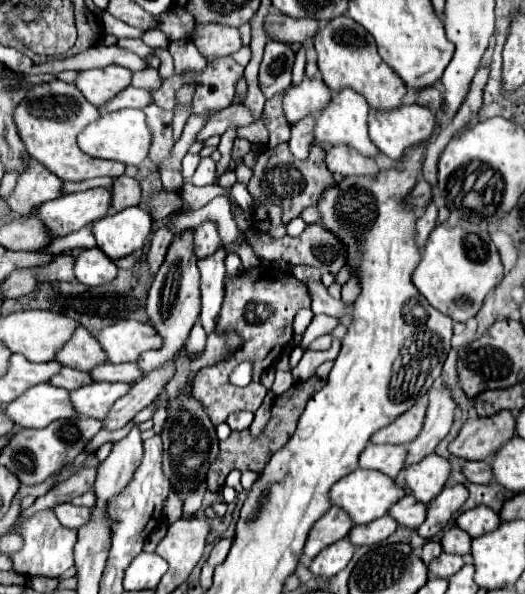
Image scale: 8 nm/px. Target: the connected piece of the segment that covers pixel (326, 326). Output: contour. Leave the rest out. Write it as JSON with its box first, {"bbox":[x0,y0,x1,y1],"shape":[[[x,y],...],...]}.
{"bbox":[301,314,339,350],"shape":[[[319,314],[319,316],[313,316],[313,322],[309,324],[307,332],[303,334],[303,340],[301,340],[301,348],[307,350],[309,344],[323,336],[323,334],[331,334],[339,324],[339,318],[331,318],[331,316],[325,316],[325,314]]]}

